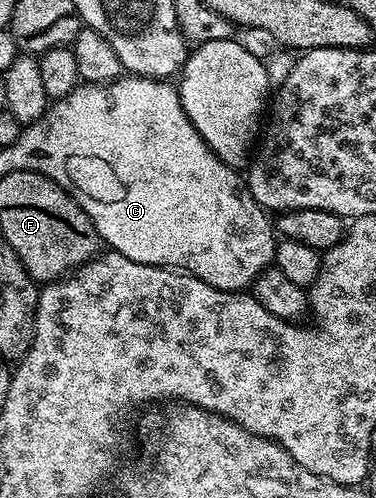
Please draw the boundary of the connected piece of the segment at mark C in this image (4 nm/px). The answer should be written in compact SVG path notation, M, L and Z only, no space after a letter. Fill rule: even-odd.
M126 75L123 76L121 79L113 82L109 87L103 87L101 85L95 85L93 83L82 83L79 84L78 88L72 90L70 93L70 96L65 98L64 105L66 105L66 110L63 111L62 114L58 117L58 122L55 123L54 126L51 127L51 129L48 129L48 132L46 133L46 141L48 144L50 144L50 153L52 155L56 155L56 161L58 157L58 161L62 165L66 165L70 161L70 165L66 165L62 169L62 177L59 176L57 178L57 183L60 186L61 189L65 191L66 194L68 194L70 197L74 198L74 202L77 203L77 205L80 206L80 208L83 209L84 212L88 216L90 216L90 221L93 223L93 225L96 227L96 231L98 232L98 236L102 238L103 242L113 252L119 253L120 255L124 255L128 259L132 259L136 263L144 263L145 265L160 265L163 267L177 267L179 270L185 271L187 273L194 274L195 277L199 277L201 281L204 283L208 283L212 287L216 287L217 289L222 289L226 293L237 293L239 291L246 291L251 288L257 282L258 277L264 270L271 268L272 262L275 260L276 257L276 225L273 220L269 221L267 210L263 209L261 205L258 205L256 203L256 199L252 194L250 194L249 188L244 187L244 181L242 178L242 181L240 178L238 178L238 175L236 175L235 170L231 169L229 165L225 165L225 163L219 159L219 157L213 153L208 146L206 146L205 139L202 138L202 136L196 132L194 129L194 125L191 123L191 121L188 120L186 117L186 112L181 109L181 107L174 109L170 105L165 105L164 102L161 101L160 98L154 97L151 99L151 101L146 101L146 93L142 88L145 87L145 85L148 85L147 78L139 77L137 75ZM230 201L234 201L234 205L236 208L238 208L238 222L235 223L234 226L230 229ZM230 233L232 236L235 237L238 242L230 241Z

